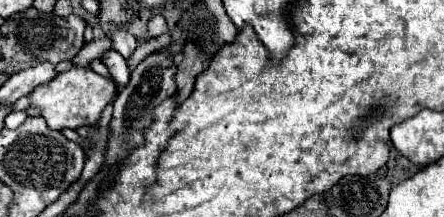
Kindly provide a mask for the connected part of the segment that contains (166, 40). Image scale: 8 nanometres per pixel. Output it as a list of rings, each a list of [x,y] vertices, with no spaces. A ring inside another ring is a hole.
[[[166,33],[163,35],[160,35],[158,37],[152,38],[150,41],[146,43],[141,43],[139,47],[137,47],[137,51],[135,51],[135,55],[127,61],[129,63],[129,69],[133,71],[133,67],[143,59],[143,57],[147,57],[147,55],[150,55],[151,53],[154,53],[155,51],[167,47],[172,41],[171,36]]]

